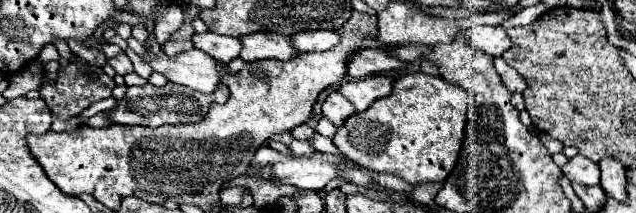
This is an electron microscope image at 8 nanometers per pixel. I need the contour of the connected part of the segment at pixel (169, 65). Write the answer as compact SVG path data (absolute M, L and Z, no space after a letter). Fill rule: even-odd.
M190 49L178 57L148 55L144 59L154 67L154 71L166 75L168 81L186 85L200 93L212 93L222 83L222 75L232 73L228 63L218 63L214 57L206 57L206 53L200 49Z

